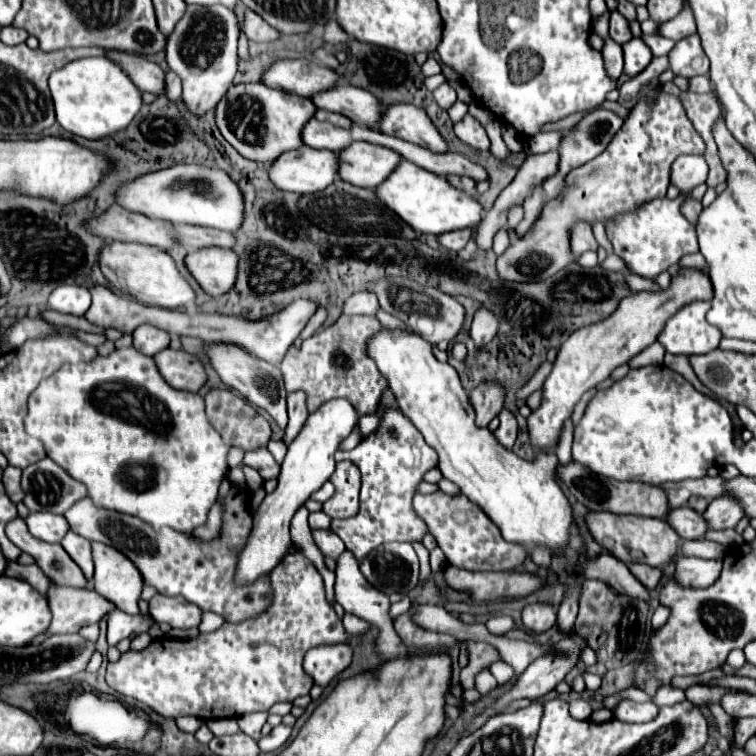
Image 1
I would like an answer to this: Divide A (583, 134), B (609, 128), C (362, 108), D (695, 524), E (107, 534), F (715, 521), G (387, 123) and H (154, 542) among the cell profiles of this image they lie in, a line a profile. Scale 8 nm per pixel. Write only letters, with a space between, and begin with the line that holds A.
A B
C
D
E H
F
G

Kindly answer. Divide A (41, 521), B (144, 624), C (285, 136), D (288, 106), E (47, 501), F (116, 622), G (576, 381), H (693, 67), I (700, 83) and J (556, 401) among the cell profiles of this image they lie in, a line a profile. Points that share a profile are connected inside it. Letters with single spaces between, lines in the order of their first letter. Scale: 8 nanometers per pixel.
A
B F
C D
E
G J
H
I

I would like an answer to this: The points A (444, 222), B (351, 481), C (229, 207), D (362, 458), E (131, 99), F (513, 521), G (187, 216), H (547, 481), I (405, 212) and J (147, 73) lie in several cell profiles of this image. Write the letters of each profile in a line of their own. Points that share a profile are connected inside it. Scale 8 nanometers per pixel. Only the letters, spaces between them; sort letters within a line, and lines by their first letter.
A I
B
C G
D
E
F H
J

